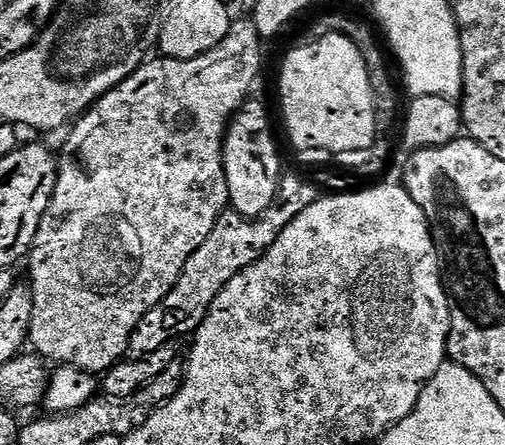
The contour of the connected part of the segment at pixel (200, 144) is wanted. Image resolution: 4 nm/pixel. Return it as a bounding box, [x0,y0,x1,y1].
[28,20,264,375]

